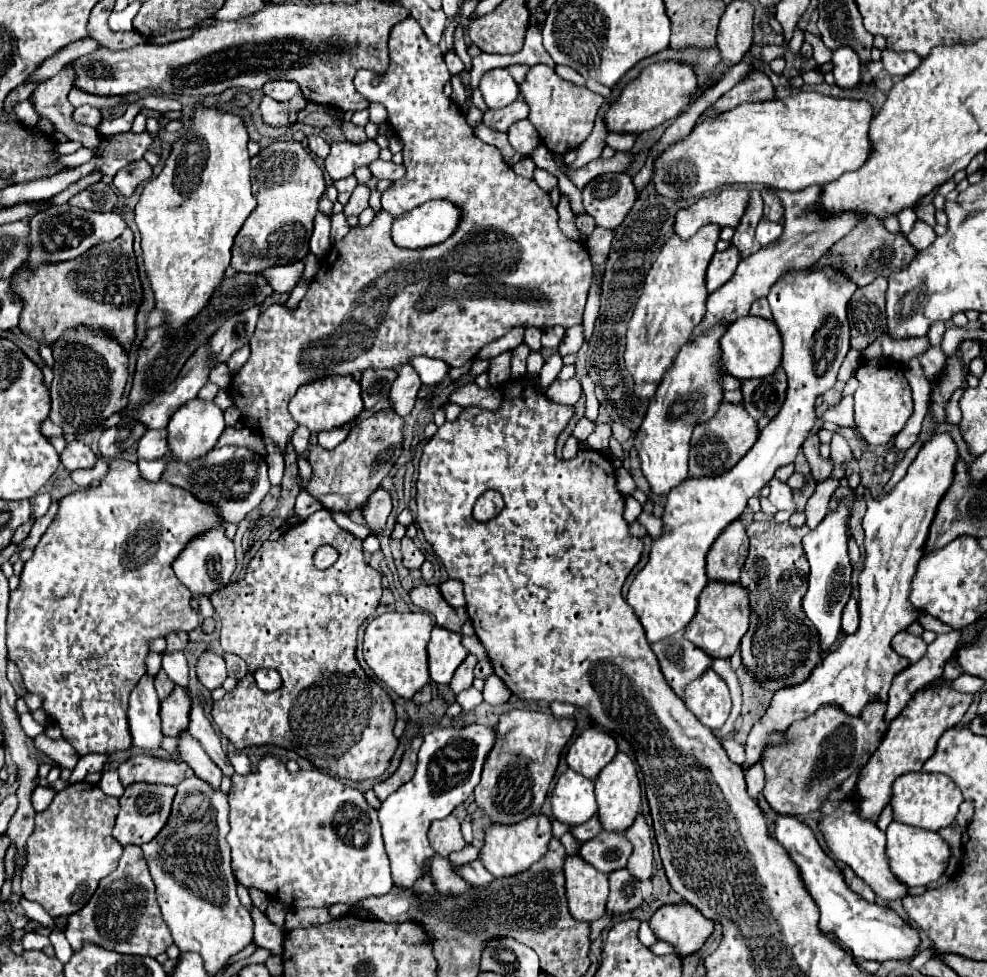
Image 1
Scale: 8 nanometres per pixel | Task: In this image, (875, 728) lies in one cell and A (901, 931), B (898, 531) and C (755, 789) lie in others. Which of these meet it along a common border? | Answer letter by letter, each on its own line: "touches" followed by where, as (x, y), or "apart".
A: touches (790, 814)
B: touches (836, 705)
C: touches (763, 776)

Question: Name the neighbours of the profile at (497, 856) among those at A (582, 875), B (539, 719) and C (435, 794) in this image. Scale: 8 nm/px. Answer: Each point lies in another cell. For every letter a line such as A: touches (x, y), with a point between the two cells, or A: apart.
A: apart
B: touches (514, 823)
C: apart

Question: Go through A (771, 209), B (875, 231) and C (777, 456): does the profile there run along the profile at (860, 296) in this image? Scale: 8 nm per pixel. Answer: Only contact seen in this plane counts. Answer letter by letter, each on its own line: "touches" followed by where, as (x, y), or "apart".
A: apart
B: touches (872, 280)
C: touches (848, 318)

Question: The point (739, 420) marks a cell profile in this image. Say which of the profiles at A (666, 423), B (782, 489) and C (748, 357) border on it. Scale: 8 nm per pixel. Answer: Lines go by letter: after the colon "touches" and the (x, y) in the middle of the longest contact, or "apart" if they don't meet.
A: touches (692, 434)
B: apart
C: apart

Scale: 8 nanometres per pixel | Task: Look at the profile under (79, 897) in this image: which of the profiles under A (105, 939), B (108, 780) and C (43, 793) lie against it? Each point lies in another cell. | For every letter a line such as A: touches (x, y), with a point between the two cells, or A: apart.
A: touches (98, 884)
B: touches (106, 793)
C: touches (48, 804)

